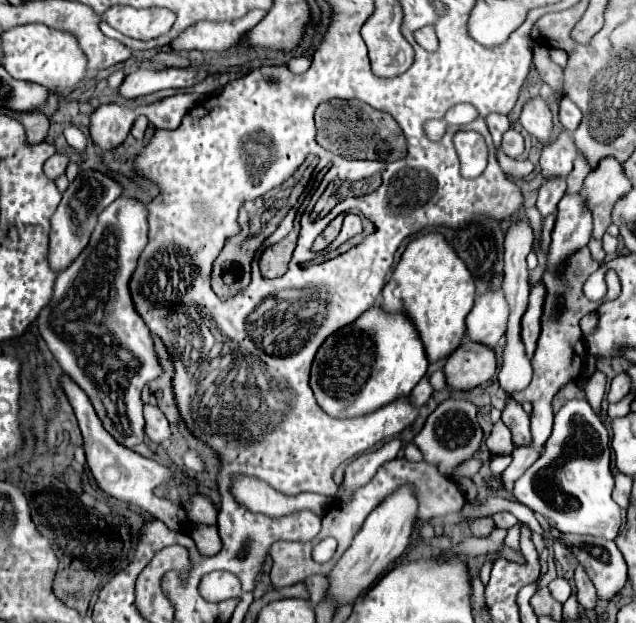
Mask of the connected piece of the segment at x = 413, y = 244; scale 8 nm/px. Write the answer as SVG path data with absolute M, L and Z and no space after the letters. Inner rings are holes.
M438 231L426 233L408 243L382 291L382 307L410 313L410 319L422 337L428 361L448 357L462 343L466 337L466 317L474 307L474 299L474 277L470 277L466 263Z

